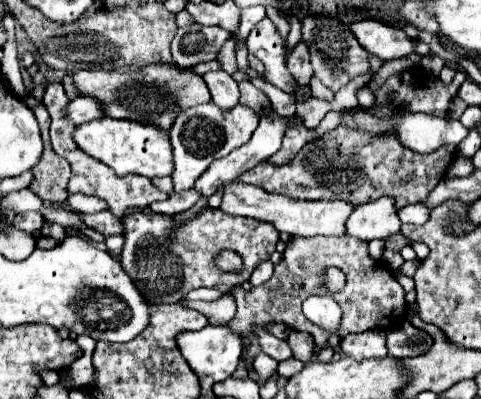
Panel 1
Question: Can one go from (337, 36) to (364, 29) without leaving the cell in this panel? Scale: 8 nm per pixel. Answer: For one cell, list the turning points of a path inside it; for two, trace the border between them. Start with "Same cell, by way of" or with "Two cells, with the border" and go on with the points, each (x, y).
Two cells, with the border (347, 26), (350, 33), (353, 33), (353, 36), (357, 39), (357, 42), (360, 42), (361, 46), (368, 52), (368, 55)

